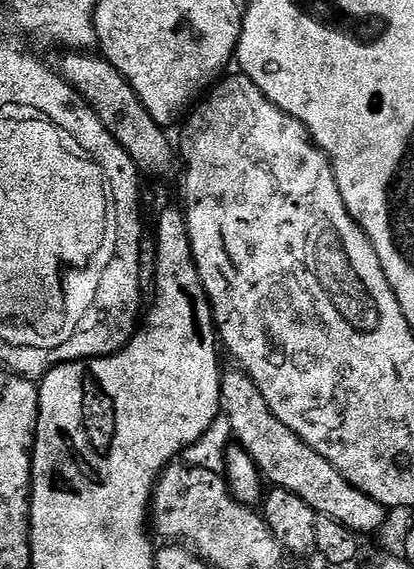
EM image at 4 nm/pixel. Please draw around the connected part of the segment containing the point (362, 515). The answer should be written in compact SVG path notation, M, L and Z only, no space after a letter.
M238 367L224 368L219 378L219 400L222 416L232 425L234 440L252 457L256 467L264 478L276 489L293 491L301 495L315 514L324 513L349 527L354 533L366 535L375 533L389 517L388 510L374 501L365 491L357 491L340 473L333 463L329 463L309 443L291 431L277 415L269 409L265 395L253 383L248 373Z

